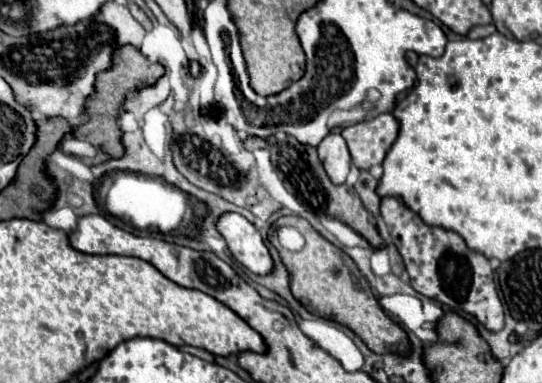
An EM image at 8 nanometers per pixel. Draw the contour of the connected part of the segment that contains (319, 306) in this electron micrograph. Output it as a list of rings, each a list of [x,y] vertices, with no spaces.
[[[278,217],[272,225],[292,225],[296,227],[304,239],[306,245],[300,251],[288,251],[280,247],[280,243],[274,237],[274,227],[270,229],[270,243],[278,249],[280,259],[290,275],[290,291],[296,301],[300,301],[310,313],[336,321],[348,329],[352,329],[370,351],[384,353],[384,351],[408,351],[408,337],[406,331],[396,325],[376,303],[376,295],[372,293],[368,281],[358,271],[356,263],[336,245],[326,241],[306,219],[302,217]]]

